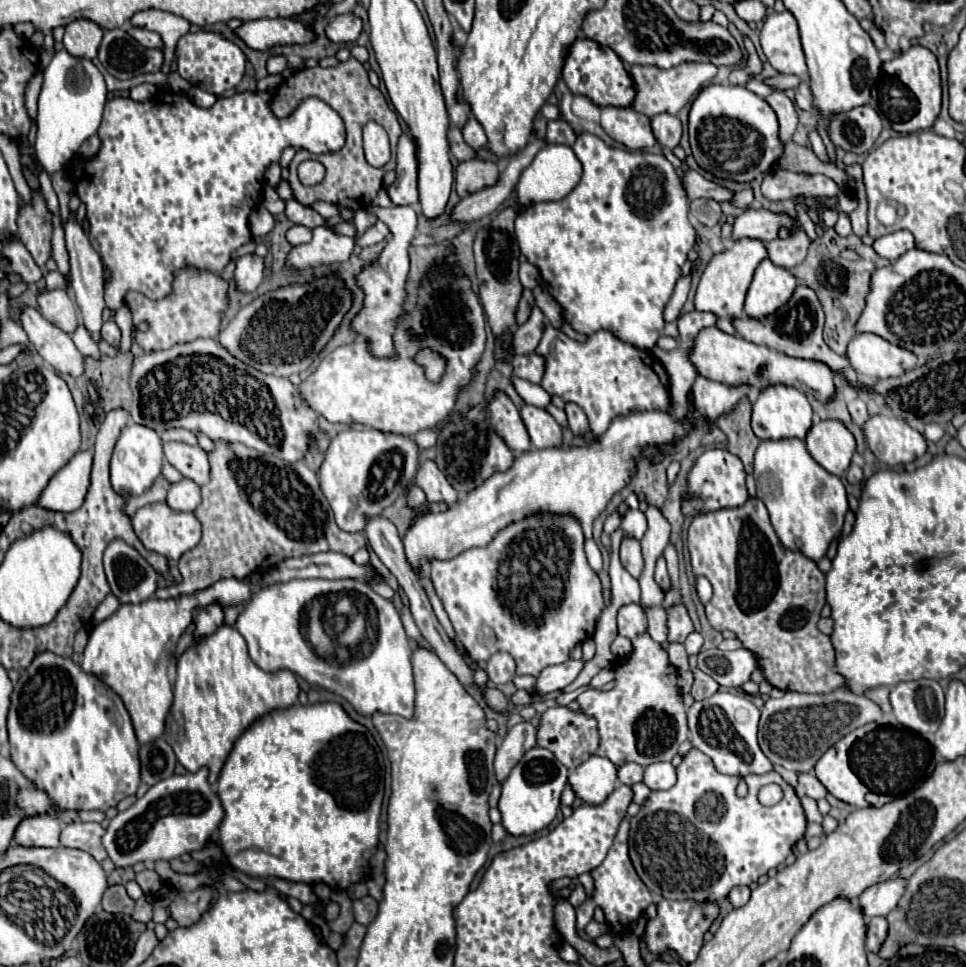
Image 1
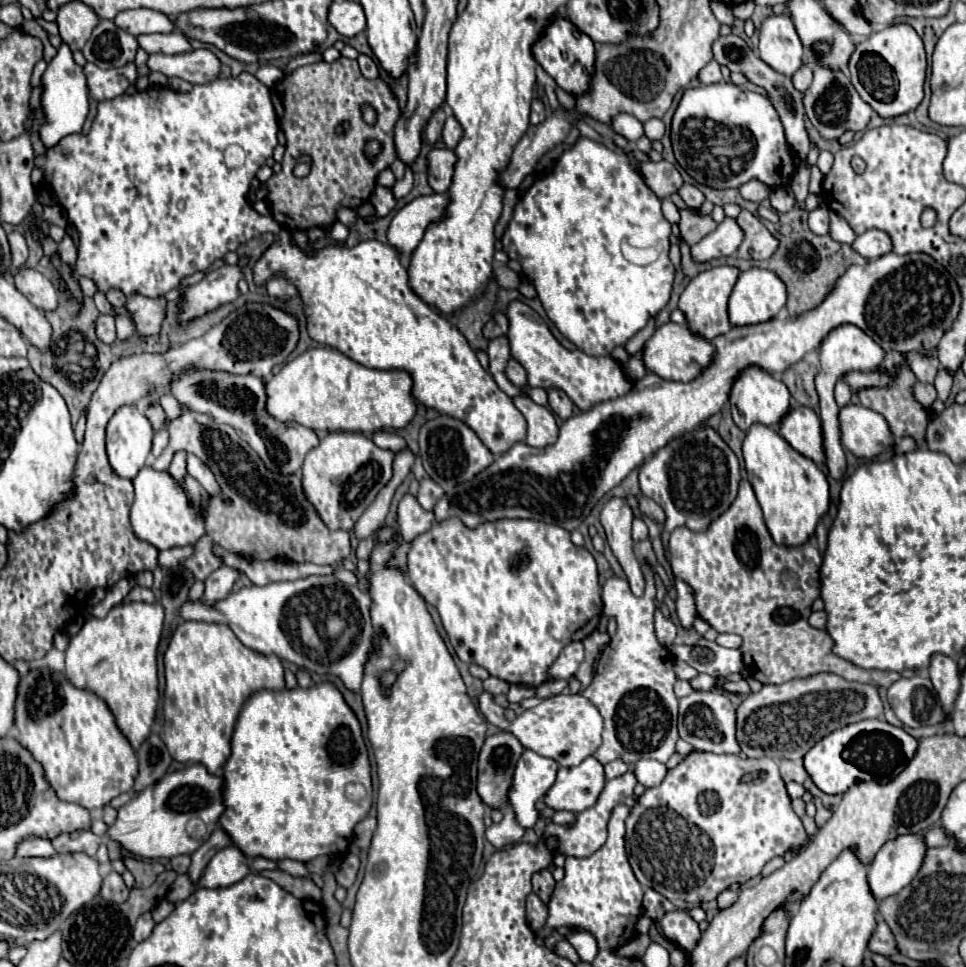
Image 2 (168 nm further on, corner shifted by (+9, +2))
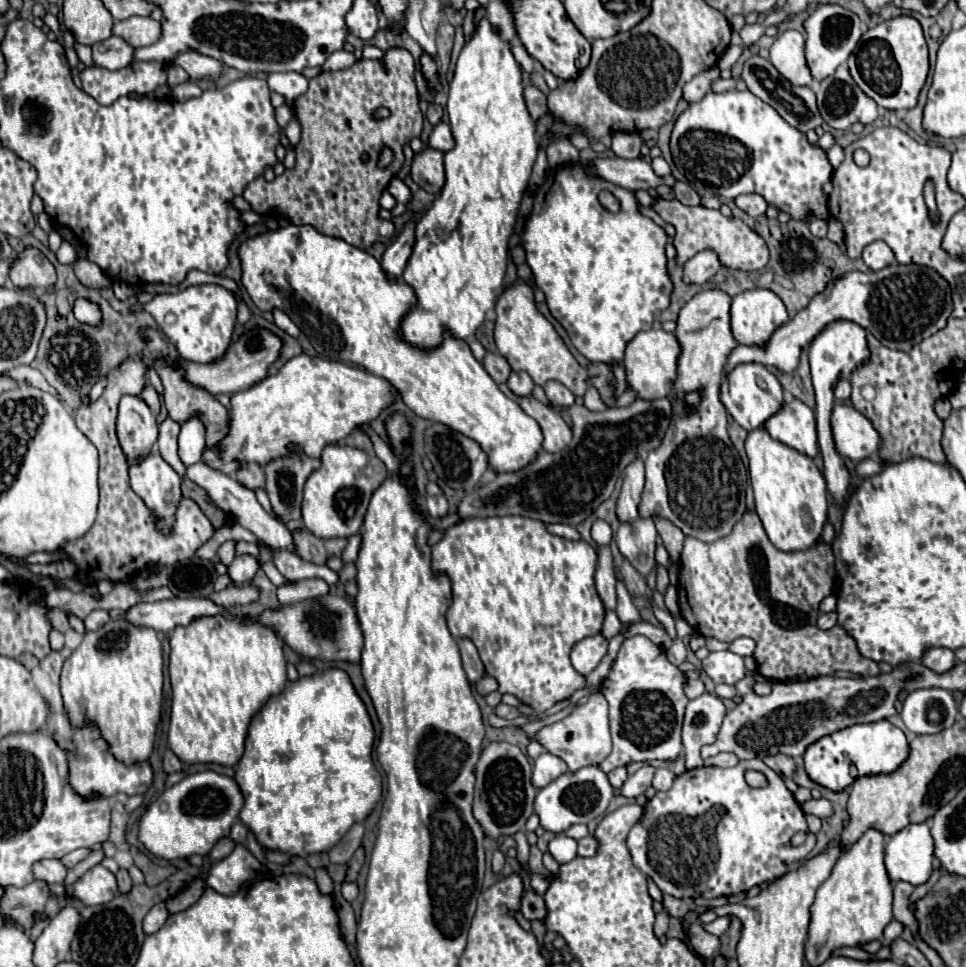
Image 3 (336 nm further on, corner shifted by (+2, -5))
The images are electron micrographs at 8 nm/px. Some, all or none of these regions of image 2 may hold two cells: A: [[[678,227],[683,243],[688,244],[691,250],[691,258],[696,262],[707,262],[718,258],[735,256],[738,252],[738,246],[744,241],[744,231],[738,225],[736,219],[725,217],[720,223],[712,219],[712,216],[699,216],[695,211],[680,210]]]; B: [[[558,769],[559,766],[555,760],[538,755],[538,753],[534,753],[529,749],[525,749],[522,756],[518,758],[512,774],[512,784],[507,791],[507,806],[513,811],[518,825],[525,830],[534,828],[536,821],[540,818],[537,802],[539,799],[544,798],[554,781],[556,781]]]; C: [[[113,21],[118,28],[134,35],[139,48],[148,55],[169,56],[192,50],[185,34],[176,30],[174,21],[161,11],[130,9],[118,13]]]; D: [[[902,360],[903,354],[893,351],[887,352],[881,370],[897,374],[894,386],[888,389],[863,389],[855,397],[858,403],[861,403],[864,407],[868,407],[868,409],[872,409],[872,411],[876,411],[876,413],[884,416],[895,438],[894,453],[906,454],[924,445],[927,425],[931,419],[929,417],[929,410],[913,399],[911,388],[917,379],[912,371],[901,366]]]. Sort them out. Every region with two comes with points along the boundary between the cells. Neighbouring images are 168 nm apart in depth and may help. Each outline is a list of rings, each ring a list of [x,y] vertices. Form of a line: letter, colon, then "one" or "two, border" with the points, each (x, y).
A: two, border (717, 224), (713, 230), (690, 246)
B: one
C: two, border (175, 30), (167, 33), (143, 33), (135, 37)
D: two, border (895, 440), (908, 435), (920, 446)

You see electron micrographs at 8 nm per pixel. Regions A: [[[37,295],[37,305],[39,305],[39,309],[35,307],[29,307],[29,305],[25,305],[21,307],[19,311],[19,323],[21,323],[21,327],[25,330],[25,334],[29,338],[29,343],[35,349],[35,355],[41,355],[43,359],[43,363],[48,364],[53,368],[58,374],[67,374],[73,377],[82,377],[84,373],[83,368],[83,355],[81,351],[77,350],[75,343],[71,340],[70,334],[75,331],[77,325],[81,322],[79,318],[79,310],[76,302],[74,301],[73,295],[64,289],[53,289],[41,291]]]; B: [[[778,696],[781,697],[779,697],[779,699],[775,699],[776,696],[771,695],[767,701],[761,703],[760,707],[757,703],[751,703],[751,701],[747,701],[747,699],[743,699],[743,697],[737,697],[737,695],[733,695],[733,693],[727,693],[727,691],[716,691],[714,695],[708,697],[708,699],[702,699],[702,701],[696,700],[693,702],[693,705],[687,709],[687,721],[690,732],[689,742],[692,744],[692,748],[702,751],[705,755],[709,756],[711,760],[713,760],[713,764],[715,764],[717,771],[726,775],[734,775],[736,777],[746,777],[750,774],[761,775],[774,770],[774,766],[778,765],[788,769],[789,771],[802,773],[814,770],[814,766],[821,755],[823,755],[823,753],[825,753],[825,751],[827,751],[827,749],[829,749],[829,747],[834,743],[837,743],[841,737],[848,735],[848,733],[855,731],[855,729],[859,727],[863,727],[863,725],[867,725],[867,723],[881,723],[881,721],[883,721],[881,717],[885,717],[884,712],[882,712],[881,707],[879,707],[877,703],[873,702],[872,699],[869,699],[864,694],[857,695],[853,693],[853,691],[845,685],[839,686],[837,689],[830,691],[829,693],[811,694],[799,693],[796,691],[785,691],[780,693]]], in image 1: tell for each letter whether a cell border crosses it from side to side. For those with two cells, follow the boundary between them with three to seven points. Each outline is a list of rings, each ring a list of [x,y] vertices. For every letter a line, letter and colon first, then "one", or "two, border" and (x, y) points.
A: two, border (37, 310), (53, 323), (69, 334)
B: two, border (760, 707), (756, 740), (762, 753), (774, 765)

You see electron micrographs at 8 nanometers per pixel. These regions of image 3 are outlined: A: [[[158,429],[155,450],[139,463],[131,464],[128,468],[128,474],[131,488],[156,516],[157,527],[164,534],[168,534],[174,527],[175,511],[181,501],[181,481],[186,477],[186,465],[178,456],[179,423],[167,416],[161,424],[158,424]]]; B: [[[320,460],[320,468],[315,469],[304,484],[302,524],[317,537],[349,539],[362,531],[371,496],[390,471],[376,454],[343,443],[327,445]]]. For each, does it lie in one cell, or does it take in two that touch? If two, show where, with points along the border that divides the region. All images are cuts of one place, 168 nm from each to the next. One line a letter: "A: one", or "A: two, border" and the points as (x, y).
A: two, border (155, 450), (168, 464), (181, 479)
B: one

